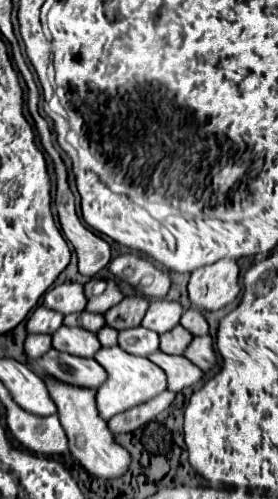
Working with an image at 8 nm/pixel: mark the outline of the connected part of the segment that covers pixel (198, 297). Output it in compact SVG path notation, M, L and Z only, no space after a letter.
M220 259L208 267L196 269L188 283L192 305L206 311L218 311L226 307L240 293L238 275L238 263L232 259Z

